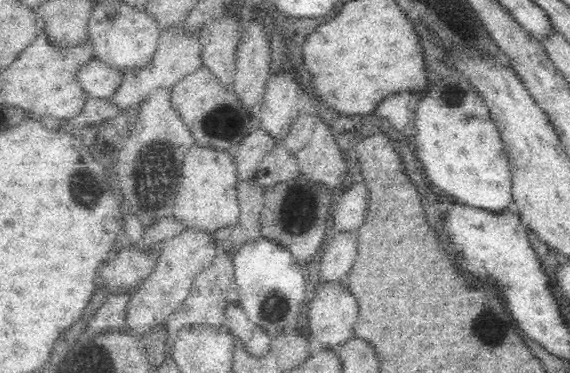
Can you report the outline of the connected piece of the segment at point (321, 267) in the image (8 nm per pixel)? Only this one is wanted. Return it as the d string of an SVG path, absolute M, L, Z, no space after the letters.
M357 231L329 234L325 241L326 252L318 254L318 267L315 275L317 285L343 282L351 269L357 250Z

